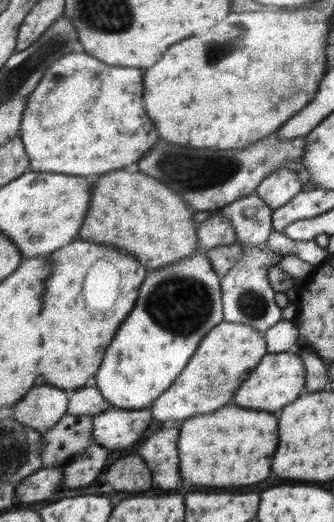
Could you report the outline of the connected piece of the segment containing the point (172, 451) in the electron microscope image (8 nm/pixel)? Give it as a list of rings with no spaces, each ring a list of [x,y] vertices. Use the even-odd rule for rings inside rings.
[[[160,429],[139,447],[137,453],[152,469],[153,481],[162,489],[176,489],[180,477],[178,429]]]

